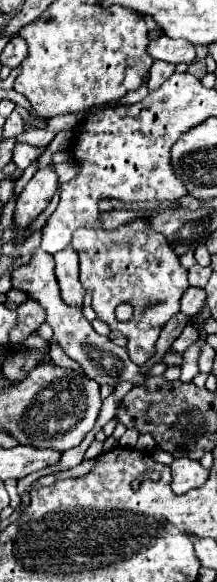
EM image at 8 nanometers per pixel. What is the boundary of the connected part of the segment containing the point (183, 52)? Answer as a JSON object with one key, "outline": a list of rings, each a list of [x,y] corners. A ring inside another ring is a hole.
{"outline":[[[163,35],[157,41],[149,41],[149,49],[153,59],[161,59],[167,63],[191,63],[195,59],[195,47],[183,39],[169,39]]]}

